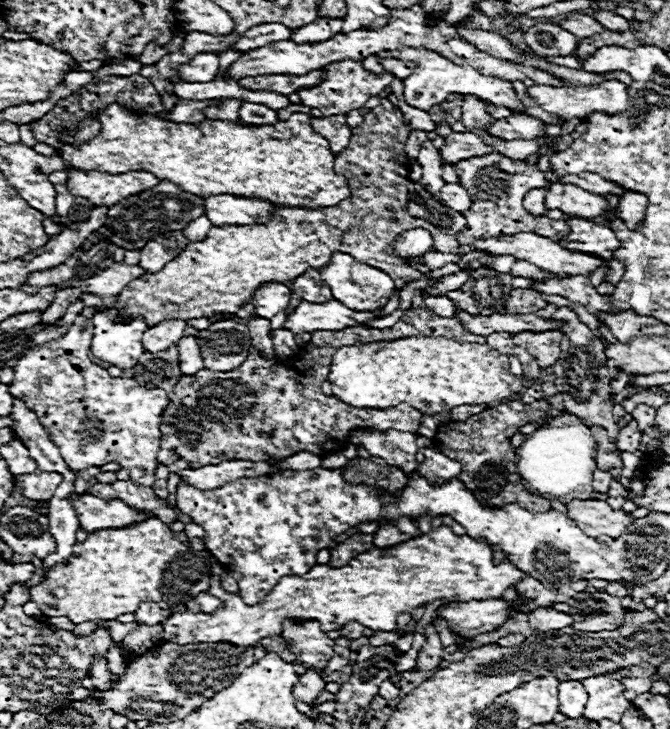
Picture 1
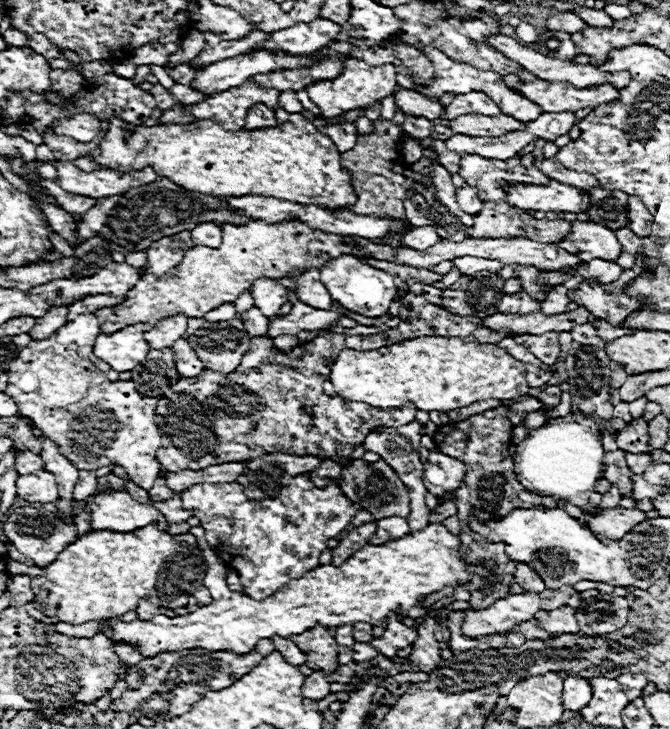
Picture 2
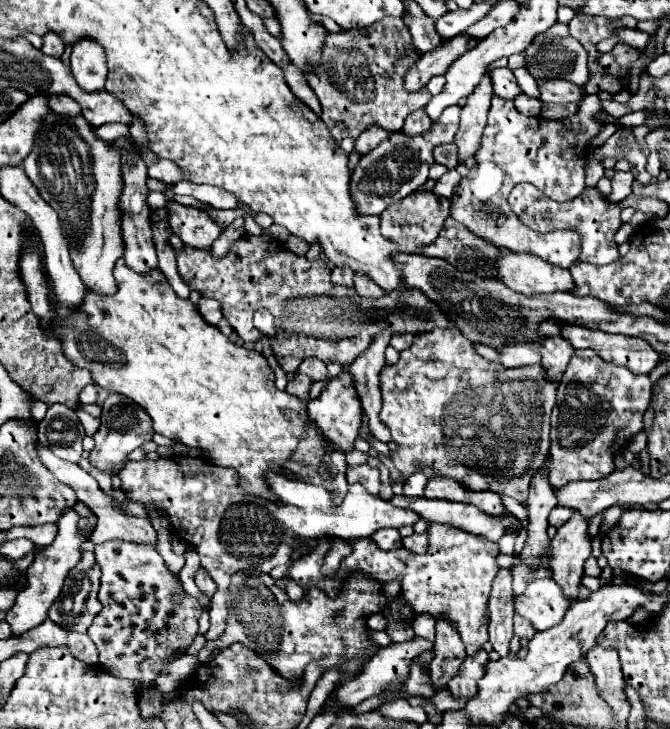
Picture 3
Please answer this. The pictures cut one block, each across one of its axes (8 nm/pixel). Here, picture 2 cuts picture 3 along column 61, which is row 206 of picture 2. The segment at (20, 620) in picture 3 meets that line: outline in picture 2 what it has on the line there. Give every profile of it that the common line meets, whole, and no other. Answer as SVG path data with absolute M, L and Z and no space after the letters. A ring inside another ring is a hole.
M550 180L546 186L518 184L506 186L508 202L522 210L544 210L544 212L586 212L592 206L588 194L574 186L566 186Z

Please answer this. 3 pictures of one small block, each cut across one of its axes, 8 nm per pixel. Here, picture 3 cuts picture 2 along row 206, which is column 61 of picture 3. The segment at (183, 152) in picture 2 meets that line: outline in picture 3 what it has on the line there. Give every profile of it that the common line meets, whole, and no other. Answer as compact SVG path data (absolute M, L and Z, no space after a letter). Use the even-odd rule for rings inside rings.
M24 236L24 254L22 254L22 260L20 260L20 274L22 274L22 280L28 288L28 300L32 304L32 310L34 314L38 314L42 318L42 326L48 328L50 324L50 318L52 320L52 328L54 328L54 334L60 338L62 342L62 350L66 354L66 358L78 366L78 368L86 368L90 374L92 374L92 380L96 384L100 384L104 390L108 392L116 392L116 394L122 394L122 396L128 396L132 398L134 402L138 402L152 418L154 422L154 432L170 438L170 440L180 440L182 444L190 446L190 448L202 448L208 452L208 458L212 460L212 464L216 466L224 466L224 468L234 468L236 474L238 474L238 486L246 492L246 494L252 494L260 500L266 500L266 502L280 502L280 498L270 490L270 484L266 482L266 472L276 472L280 474L280 470L290 470L294 474L296 480L300 482L308 482L308 484L320 484L324 486L336 504L340 504L344 500L344 494L348 492L348 482L346 482L346 458L344 458L344 452L334 448L326 438L324 434L320 434L318 426L312 426L310 418L308 418L308 408L306 408L306 402L296 398L296 396L290 396L288 392L282 392L274 386L274 372L272 368L268 366L266 358L260 354L260 352L250 352L248 348L240 348L236 344L232 344L224 334L220 334L220 330L216 326L210 326L202 320L200 312L196 310L196 306L190 302L190 300L180 300L174 290L170 288L168 280L164 278L164 274L136 274L134 270L130 270L128 266L124 266L124 260L116 262L116 282L118 282L118 292L114 296L108 296L108 298L100 298L98 294L92 294L90 290L86 290L86 298L84 298L84 306L80 306L80 310L76 310L76 314L72 318L68 318L68 322L60 322L60 318L56 318L56 304L52 304L50 300L50 284L46 282L46 276L42 274L42 264L40 264L40 256L38 256L38 250L36 250L36 244L34 244L34 238L30 236Z

